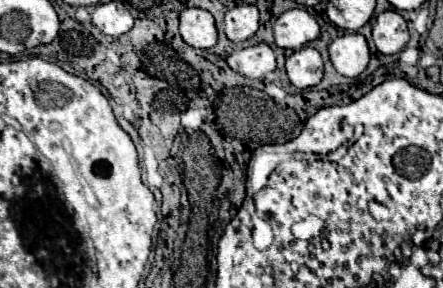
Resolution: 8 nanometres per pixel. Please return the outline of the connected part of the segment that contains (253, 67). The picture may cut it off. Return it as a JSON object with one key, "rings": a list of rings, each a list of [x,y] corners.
{"rings":[[[266,43],[234,51],[232,55],[228,55],[226,61],[234,73],[240,73],[248,79],[264,79],[268,73],[276,69],[274,51]]]}

